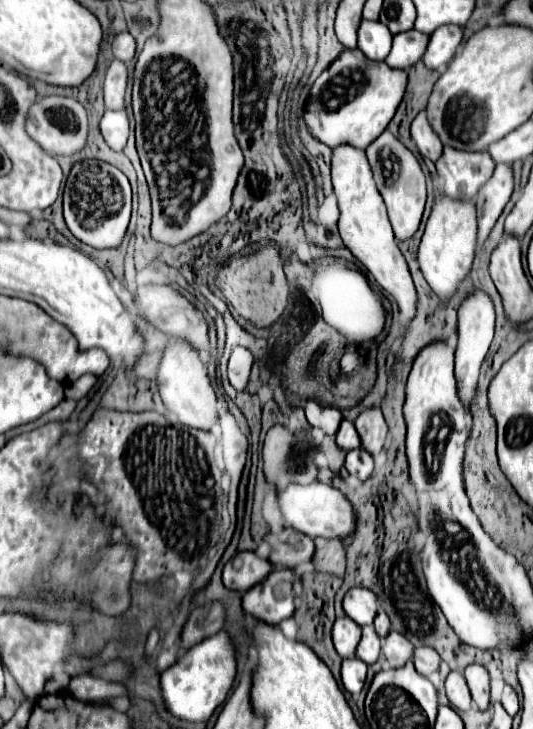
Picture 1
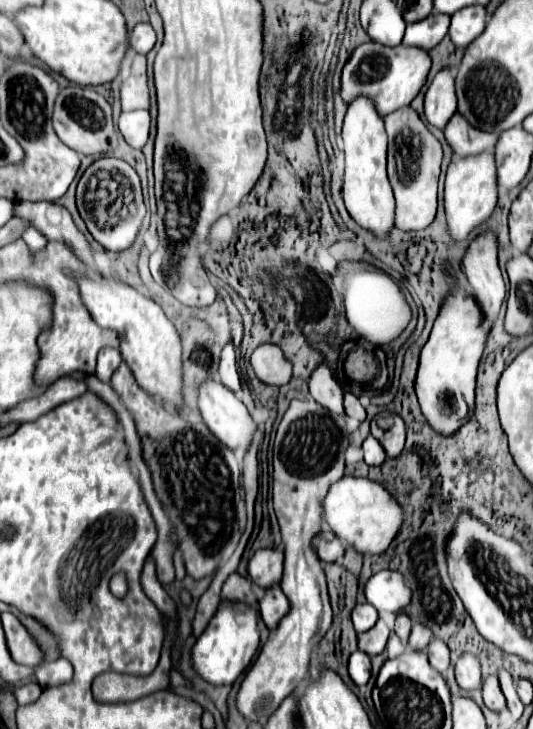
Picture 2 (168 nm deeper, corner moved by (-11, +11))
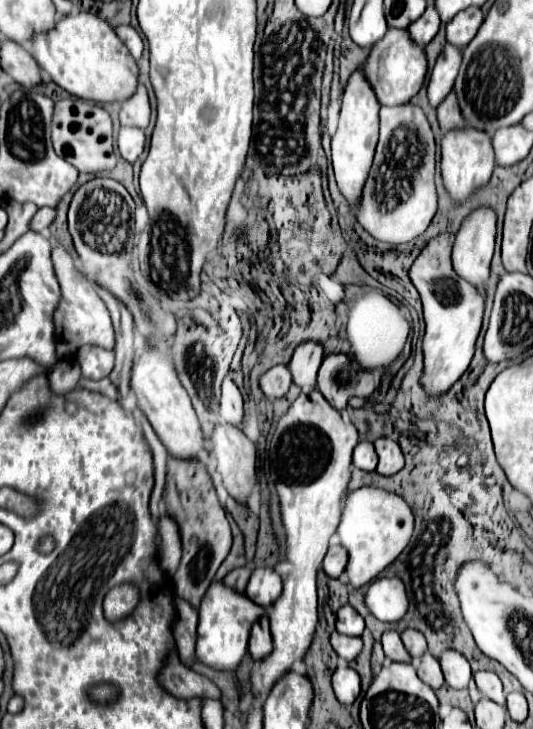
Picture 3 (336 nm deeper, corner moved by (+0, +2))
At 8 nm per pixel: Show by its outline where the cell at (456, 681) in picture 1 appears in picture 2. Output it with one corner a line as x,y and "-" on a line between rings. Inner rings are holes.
464,653
456,661
456,681
464,691
480,689
482,679
480,679
480,663
474,655

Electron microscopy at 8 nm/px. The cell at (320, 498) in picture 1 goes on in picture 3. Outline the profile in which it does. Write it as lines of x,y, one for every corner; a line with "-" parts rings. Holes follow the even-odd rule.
359,488
349,492
343,500
343,516
337,528
341,544
349,552
349,584
353,588
361,588
375,580
377,574
383,572
405,550
413,534
413,524
413,512
401,496
381,488

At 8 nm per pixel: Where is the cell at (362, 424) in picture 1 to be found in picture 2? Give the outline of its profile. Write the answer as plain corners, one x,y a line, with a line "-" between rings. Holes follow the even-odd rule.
392,415
392,427
388,431
372,431
372,435
380,441
380,445
388,453
388,457
396,457
396,455
400,455
400,451
404,447
404,439
406,439
404,421
398,415

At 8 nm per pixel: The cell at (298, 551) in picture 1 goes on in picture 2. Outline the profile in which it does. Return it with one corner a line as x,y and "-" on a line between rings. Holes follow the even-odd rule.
320,531
312,539
312,549
320,561
340,561
344,557
344,545
332,531

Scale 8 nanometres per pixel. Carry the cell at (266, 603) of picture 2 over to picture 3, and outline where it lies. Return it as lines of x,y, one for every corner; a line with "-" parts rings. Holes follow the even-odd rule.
263,616
251,628
249,654
253,656
255,662
259,662
261,658
265,658
265,654
269,654
269,650
273,650
273,640
271,640
271,632
269,632
269,620
267,620
267,616

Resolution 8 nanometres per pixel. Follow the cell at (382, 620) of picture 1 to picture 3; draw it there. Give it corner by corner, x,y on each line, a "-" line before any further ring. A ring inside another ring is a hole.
389,630
383,634
383,650
385,650
387,658
391,658
391,660
411,662
411,656
399,638
399,632
395,632
395,630

